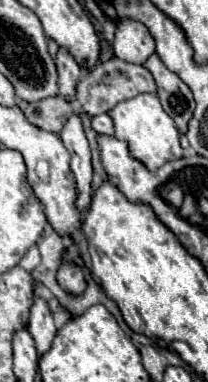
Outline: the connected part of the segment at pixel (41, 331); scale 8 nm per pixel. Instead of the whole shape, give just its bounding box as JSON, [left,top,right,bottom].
[28,298,54,356]

